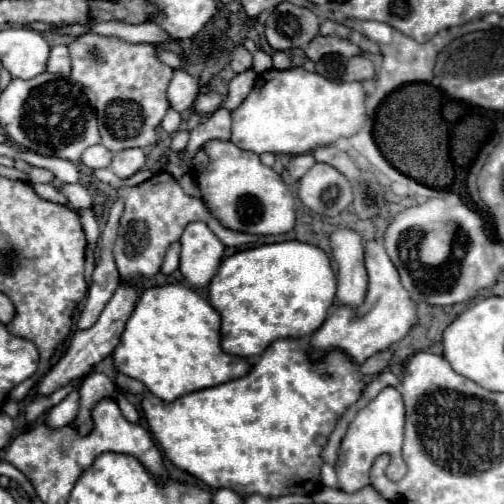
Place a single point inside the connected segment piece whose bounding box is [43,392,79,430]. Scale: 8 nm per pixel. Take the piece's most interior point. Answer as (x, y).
(62, 414)

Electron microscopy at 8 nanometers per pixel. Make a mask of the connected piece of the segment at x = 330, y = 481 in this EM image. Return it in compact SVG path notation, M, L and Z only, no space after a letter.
M325 464L321 468L321 484L323 486L331 486L331 488L337 488L337 476L335 476L335 470L331 464Z

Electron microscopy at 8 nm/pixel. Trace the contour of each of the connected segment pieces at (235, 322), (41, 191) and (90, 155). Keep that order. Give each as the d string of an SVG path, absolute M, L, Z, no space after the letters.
M289 240L225 258L209 284L209 302L221 314L221 348L241 358L257 358L275 340L311 336L327 318L335 290L331 260L313 244Z
M31 184L31 186L33 186L33 190L37 192L37 196L41 200L49 200L49 202L57 202L57 204L67 204L69 206L67 198L53 184Z
M95 144L91 148L87 148L81 156L81 162L87 166L87 168L107 168L111 164L111 152L107 148L103 148L101 144Z

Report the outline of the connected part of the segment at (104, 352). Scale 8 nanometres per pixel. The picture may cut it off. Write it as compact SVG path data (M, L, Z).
M119 284L119 288L115 290L113 298L107 302L105 310L101 312L99 320L95 322L95 326L87 328L87 330L75 330L73 338L71 338L71 344L65 352L65 356L43 376L43 380L37 384L37 396L51 396L55 390L71 384L73 380L81 378L81 376L87 376L101 360L105 360L113 350L115 346L119 344L119 336L135 308L135 300L137 300L137 292L133 286L127 286L127 284Z

